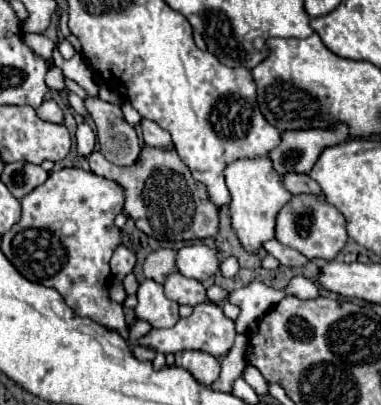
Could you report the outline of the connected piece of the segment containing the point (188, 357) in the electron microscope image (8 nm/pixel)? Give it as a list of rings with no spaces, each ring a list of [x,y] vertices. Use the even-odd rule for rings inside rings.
[[[201,350],[177,352],[175,366],[185,368],[197,382],[205,386],[211,386],[219,378],[219,360]]]

